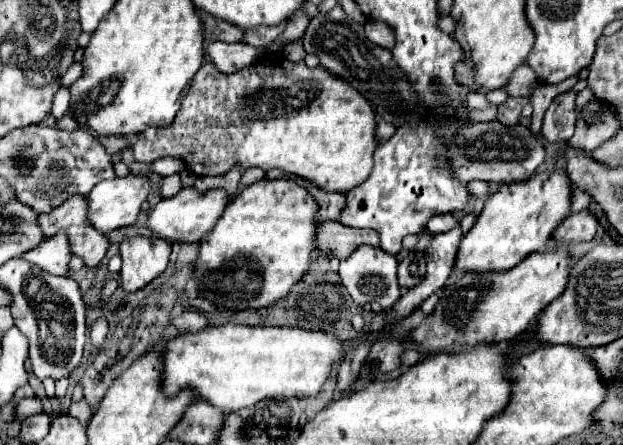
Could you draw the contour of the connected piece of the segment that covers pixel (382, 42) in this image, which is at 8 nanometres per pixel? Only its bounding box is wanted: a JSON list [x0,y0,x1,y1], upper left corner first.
[364,20,396,50]

